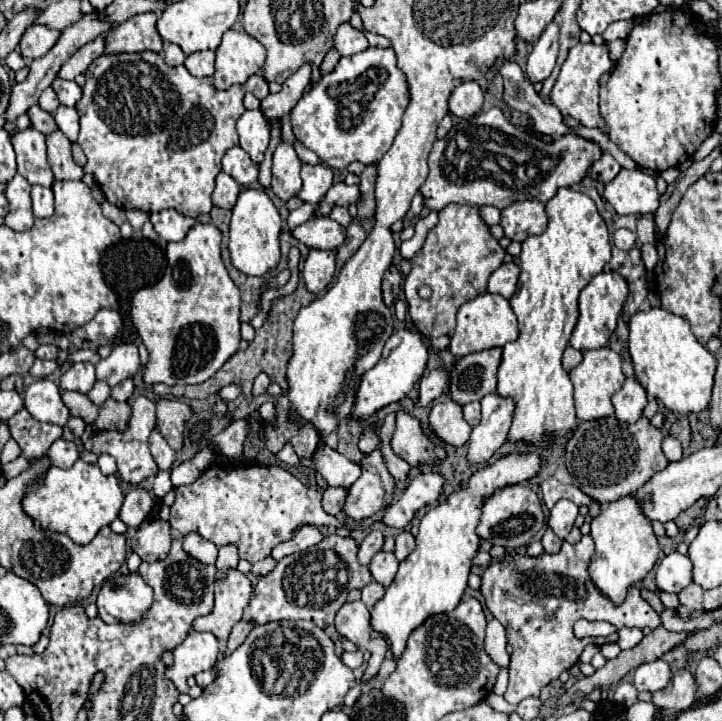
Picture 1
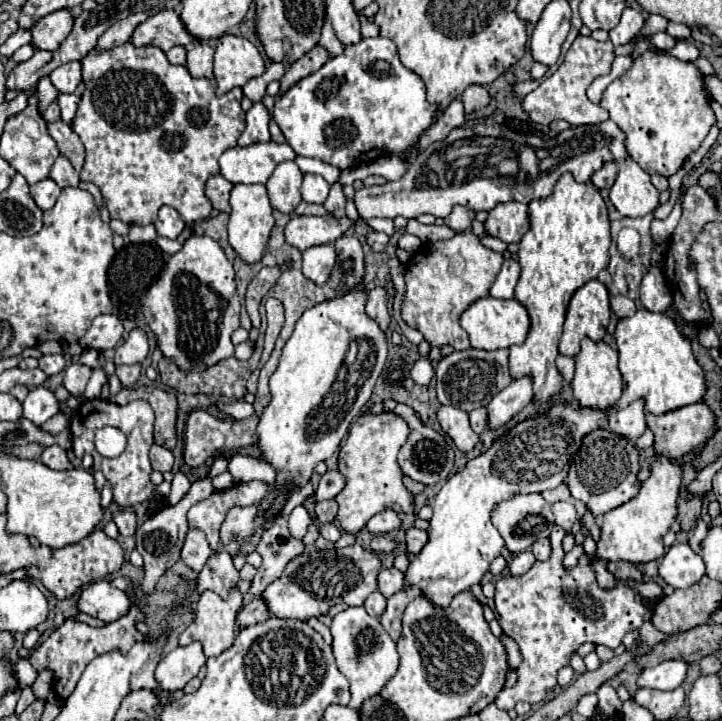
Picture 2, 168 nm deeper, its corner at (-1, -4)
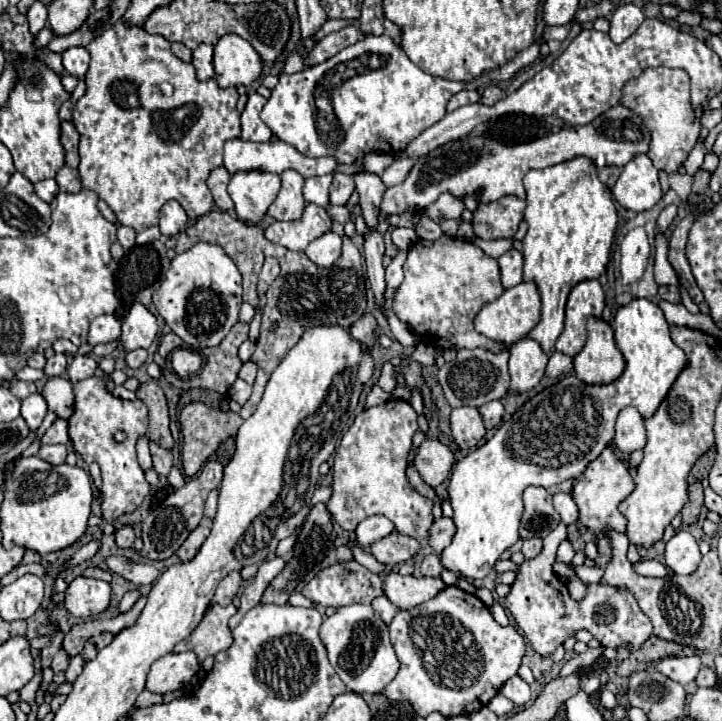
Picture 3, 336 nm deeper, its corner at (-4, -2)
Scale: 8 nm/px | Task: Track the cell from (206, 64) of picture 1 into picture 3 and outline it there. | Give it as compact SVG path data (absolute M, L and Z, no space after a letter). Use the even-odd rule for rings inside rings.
M199 44L193 50L193 66L197 68L199 80L213 78L213 46L211 44Z

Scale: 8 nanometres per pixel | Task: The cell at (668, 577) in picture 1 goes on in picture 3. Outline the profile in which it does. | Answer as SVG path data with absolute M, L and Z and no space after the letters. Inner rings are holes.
M687 530L675 532L665 546L665 560L675 574L691 574L701 560L697 540Z

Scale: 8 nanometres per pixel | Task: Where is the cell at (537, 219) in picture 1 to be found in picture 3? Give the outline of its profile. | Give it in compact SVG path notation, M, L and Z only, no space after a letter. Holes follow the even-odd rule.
M499 198L495 202L477 202L477 210L473 212L473 232L475 236L483 238L483 240L499 240L499 238L513 238L517 232L519 222L523 220L523 212L525 212L525 200L519 198Z

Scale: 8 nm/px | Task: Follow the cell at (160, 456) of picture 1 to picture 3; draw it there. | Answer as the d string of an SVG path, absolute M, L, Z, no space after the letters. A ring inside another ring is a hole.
M151 442L149 448L151 448L151 458L153 458L153 470L155 470L159 476L167 476L169 470L171 470L171 466L173 466L173 456L171 456L171 452L165 450L165 448L161 448L161 446L155 444L155 442Z

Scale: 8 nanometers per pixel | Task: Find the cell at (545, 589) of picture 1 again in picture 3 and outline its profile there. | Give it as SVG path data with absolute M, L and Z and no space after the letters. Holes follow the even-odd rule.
M559 522L557 528L543 538L543 550L539 552L539 556L529 558L519 566L517 580L511 586L511 592L505 602L517 626L523 630L533 650L539 654L553 654L557 644L563 644L577 630L589 630L603 646L619 648L621 644L627 644L629 650L637 650L651 636L651 622L649 618L645 618L645 614L641 612L637 600L633 598L633 594L629 594L629 590L589 584L587 596L581 602L575 602L571 600L563 582L555 576L553 572L555 552L565 538L567 538L567 526Z

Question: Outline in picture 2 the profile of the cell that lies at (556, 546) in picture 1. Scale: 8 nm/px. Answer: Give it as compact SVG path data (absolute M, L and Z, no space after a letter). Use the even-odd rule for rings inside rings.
M542 538L542 540L536 540L534 546L532 546L532 552L536 556L536 560L548 560L550 554L552 554L552 546L550 546L550 538Z

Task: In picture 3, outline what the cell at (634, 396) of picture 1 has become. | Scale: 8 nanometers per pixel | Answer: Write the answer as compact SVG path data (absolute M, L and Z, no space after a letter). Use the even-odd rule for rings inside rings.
M627 406L621 410L617 418L617 434L615 434L613 444L625 454L631 454L645 446L643 418L633 406Z

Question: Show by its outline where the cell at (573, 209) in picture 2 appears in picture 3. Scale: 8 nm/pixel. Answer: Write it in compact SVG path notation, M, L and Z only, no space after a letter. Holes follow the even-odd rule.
M585 156L543 170L529 170L523 184L527 192L525 220L529 224L523 238L523 280L537 284L543 302L541 320L529 336L537 338L541 348L551 354L553 342L563 330L565 302L571 288L581 280L599 278L609 264L617 230L617 210L611 190L599 180L593 160Z

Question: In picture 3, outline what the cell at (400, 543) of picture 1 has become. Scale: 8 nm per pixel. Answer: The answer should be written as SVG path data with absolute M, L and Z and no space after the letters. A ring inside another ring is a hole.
M439 518L433 524L433 530L429 532L429 544L435 548L435 552L443 552L443 548L449 546L455 534L455 522L453 518Z

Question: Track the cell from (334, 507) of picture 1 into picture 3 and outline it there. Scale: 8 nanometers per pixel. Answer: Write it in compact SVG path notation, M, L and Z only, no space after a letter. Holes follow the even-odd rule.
M315 504L311 508L305 524L301 526L301 530L297 534L297 542L293 546L293 558L287 560L285 568L267 586L267 590L265 590L263 598L261 598L261 604L287 604L291 592L297 588L301 578L305 578L309 572L313 572L325 560L325 556L331 550L333 550L333 522L331 522L331 514L325 508L325 504Z

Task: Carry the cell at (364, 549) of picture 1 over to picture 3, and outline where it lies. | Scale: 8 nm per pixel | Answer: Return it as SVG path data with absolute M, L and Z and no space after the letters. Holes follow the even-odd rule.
M391 532L389 536L377 540L373 546L371 546L371 554L383 562L383 564L403 564L407 562L409 558L413 558L417 552L421 550L419 542L413 540L413 538L405 538L403 534L397 534L397 532Z

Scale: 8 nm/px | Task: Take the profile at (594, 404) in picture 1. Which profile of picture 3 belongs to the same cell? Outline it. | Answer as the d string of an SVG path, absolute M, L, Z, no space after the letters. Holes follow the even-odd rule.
M591 316L587 320L587 342L573 362L577 378L587 384L609 384L625 370L625 360L617 350L613 330L603 318Z

